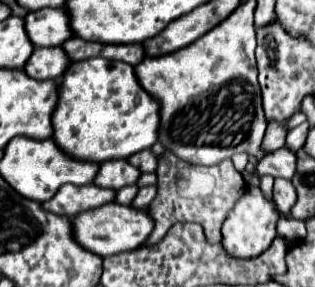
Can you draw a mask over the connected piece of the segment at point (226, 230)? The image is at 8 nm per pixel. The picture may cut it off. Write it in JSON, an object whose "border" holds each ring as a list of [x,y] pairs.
{"border":[[[259,187],[247,189],[247,193],[241,197],[241,201],[237,201],[237,205],[233,207],[233,211],[227,215],[227,219],[223,223],[223,231],[221,231],[223,233],[223,239],[221,239],[223,249],[233,259],[259,257],[265,249],[269,249],[271,241],[277,237],[277,231],[275,231],[277,219],[279,217],[275,213],[275,205],[263,197],[261,189]]]}

